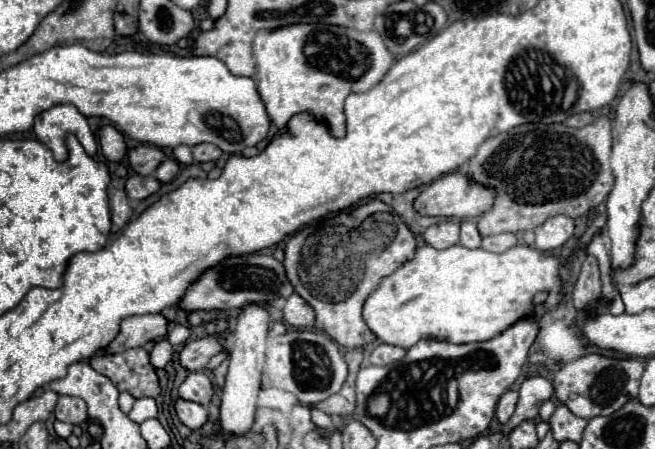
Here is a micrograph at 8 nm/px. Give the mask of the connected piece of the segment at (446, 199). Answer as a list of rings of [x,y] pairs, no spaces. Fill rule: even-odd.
[[[454,171],[448,175],[442,175],[434,183],[430,183],[420,197],[414,201],[414,209],[420,215],[432,215],[432,217],[458,217],[458,219],[474,219],[480,217],[490,209],[490,203],[494,203],[494,191],[490,187],[478,187],[478,183],[470,183],[470,177]]]

